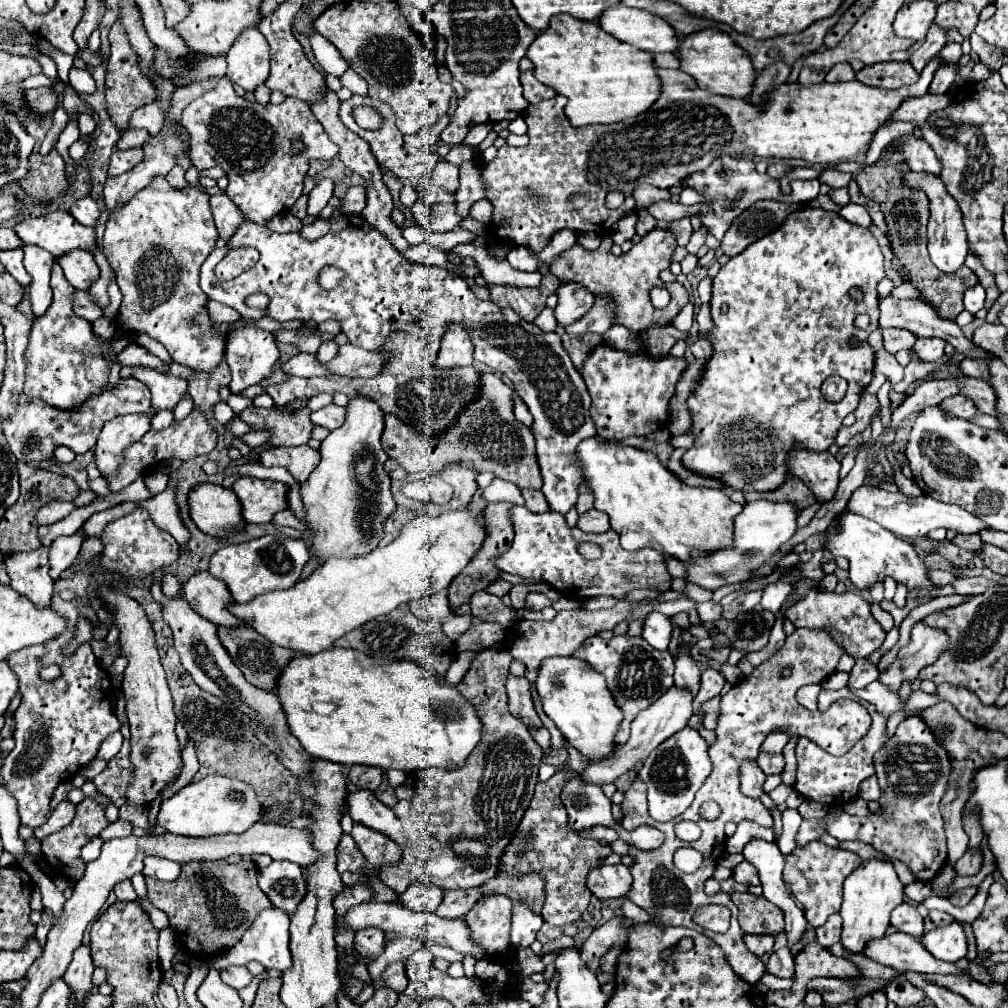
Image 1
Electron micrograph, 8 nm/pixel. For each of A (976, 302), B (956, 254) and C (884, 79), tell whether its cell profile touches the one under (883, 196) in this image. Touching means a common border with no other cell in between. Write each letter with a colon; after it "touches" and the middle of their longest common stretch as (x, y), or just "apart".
A: touches (963, 295)
B: touches (926, 225)
C: apart

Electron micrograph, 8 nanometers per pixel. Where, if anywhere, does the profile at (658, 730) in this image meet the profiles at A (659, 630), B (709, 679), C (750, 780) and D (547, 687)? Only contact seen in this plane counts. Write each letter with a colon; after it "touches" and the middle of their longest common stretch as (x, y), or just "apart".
A: apart
B: touches (692, 704)
C: apart
D: touches (605, 759)

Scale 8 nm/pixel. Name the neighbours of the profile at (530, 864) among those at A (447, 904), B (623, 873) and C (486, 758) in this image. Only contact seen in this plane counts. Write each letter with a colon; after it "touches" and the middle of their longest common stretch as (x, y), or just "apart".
A: apart
B: touches (587, 877)
C: touches (515, 829)

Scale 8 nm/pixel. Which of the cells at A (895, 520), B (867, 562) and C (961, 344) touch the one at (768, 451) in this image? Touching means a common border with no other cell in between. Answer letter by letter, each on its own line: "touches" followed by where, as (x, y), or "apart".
A: apart
B: apart
C: touches (878, 311)

